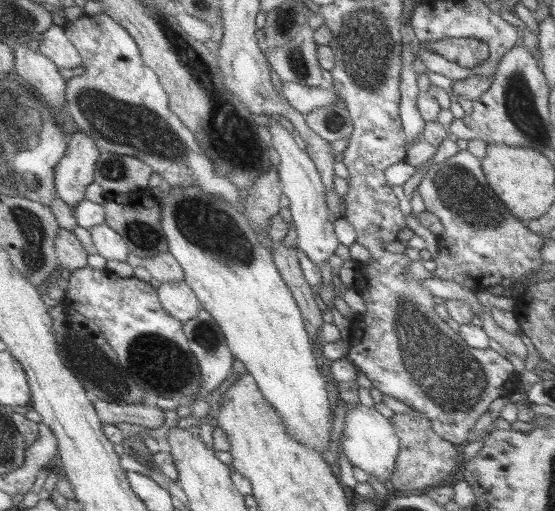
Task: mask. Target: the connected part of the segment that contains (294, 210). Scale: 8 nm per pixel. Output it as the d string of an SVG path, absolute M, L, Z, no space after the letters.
M266 116L268 131L272 135L272 146L280 156L279 180L282 184L284 196L290 200L290 214L292 214L293 226L296 228L297 249L306 255L319 267L332 255L335 255L339 246L335 236L333 217L325 199L325 188L321 182L320 174L305 150L296 144L293 134L290 134L278 117Z

